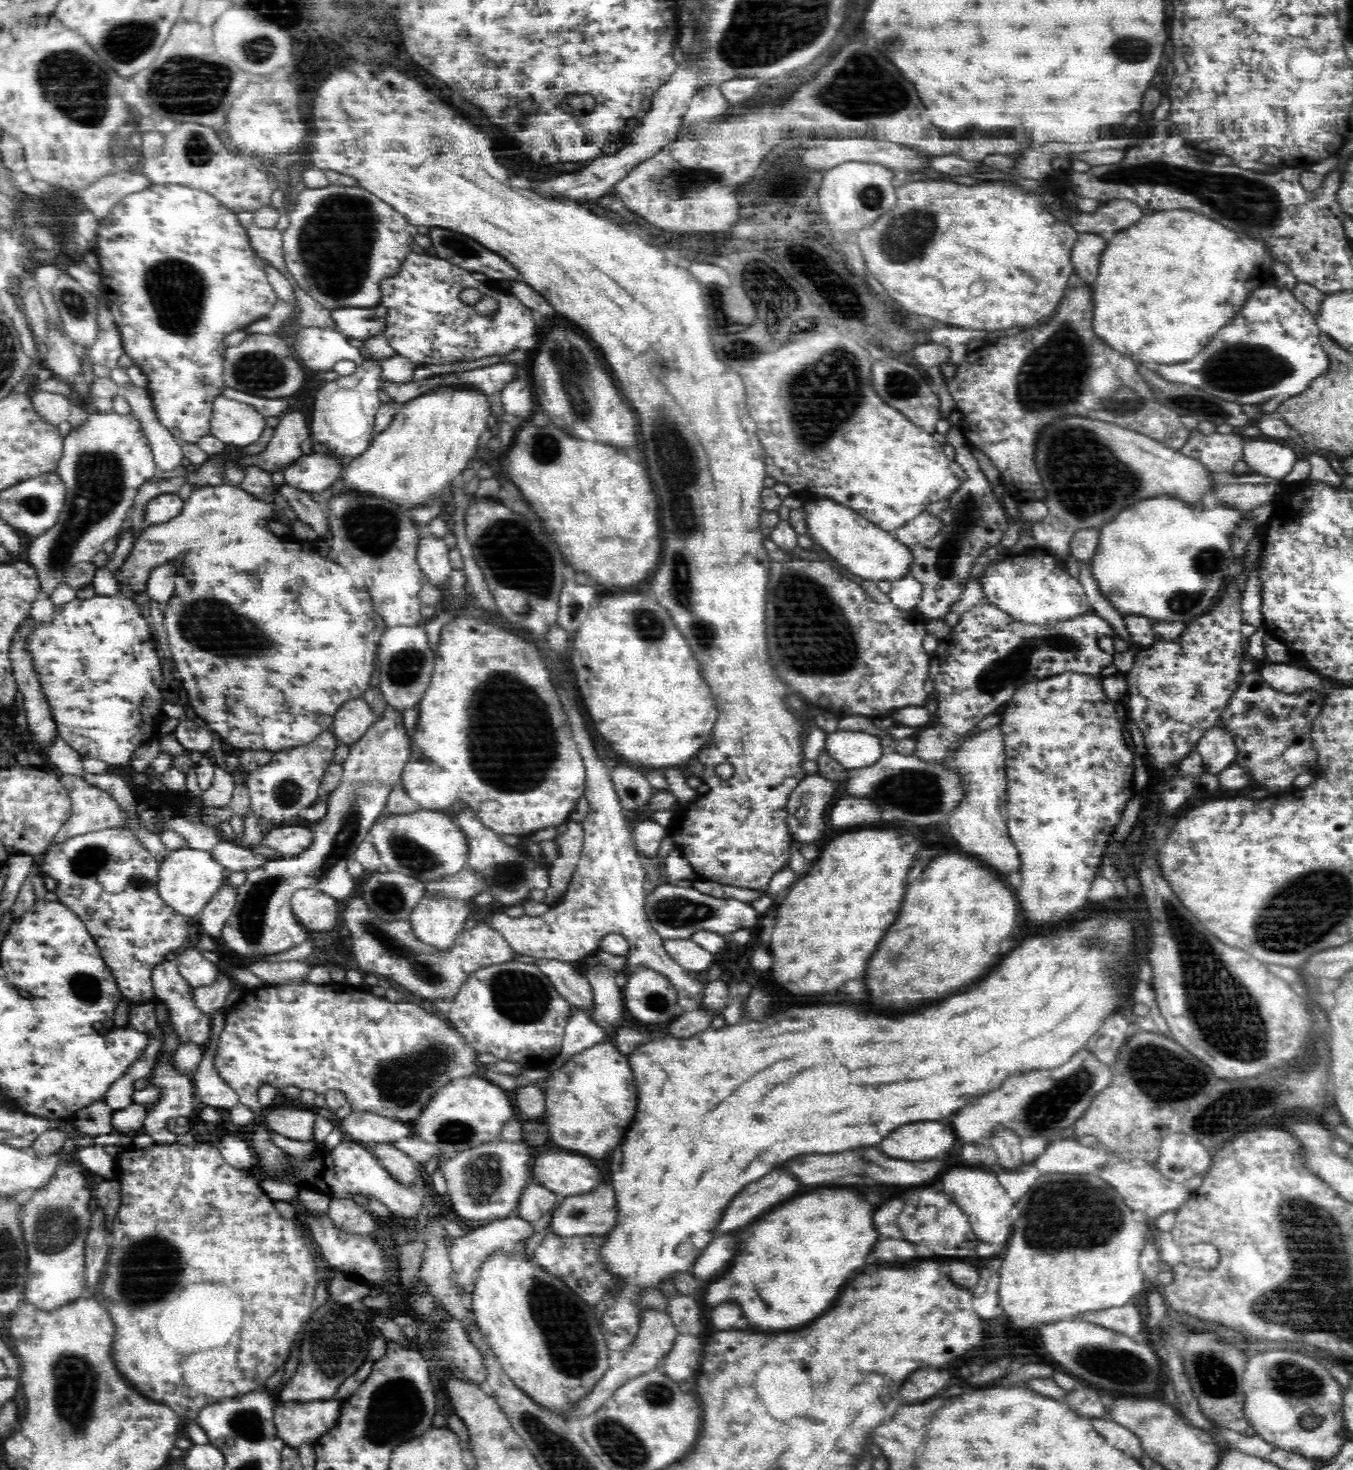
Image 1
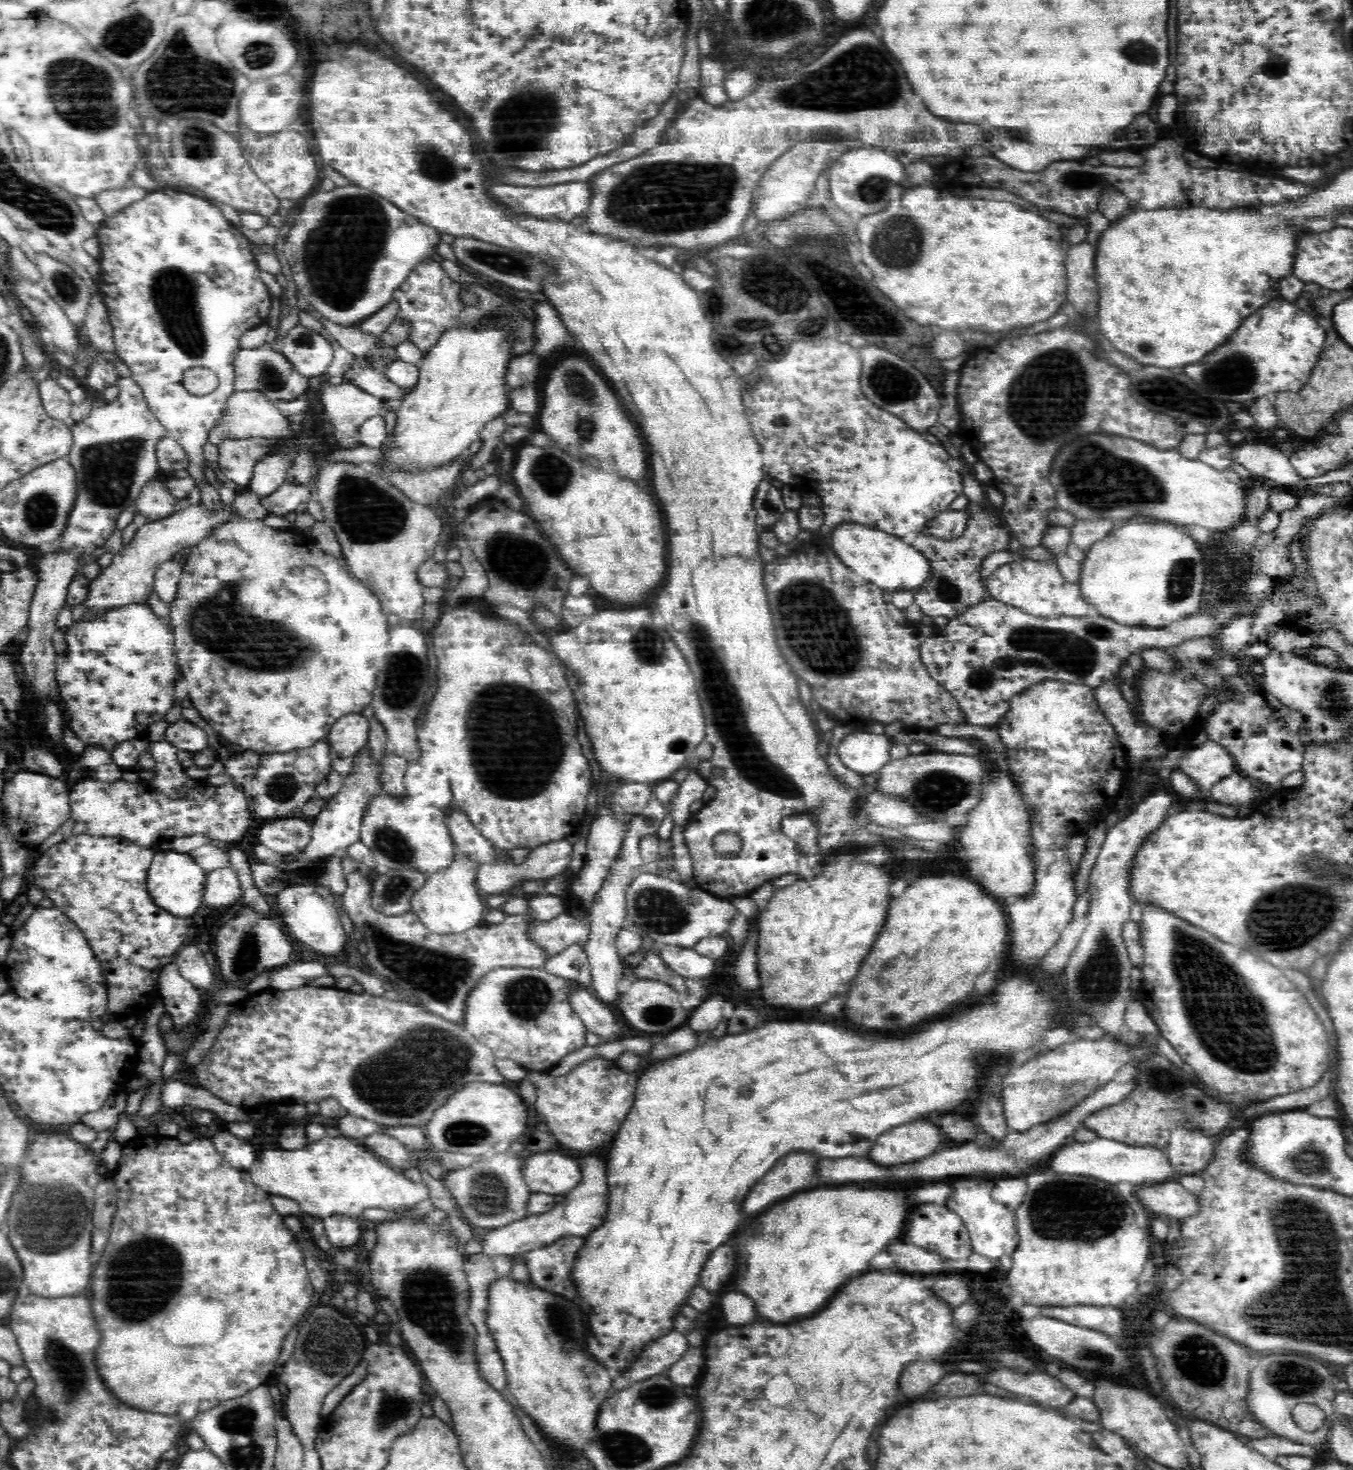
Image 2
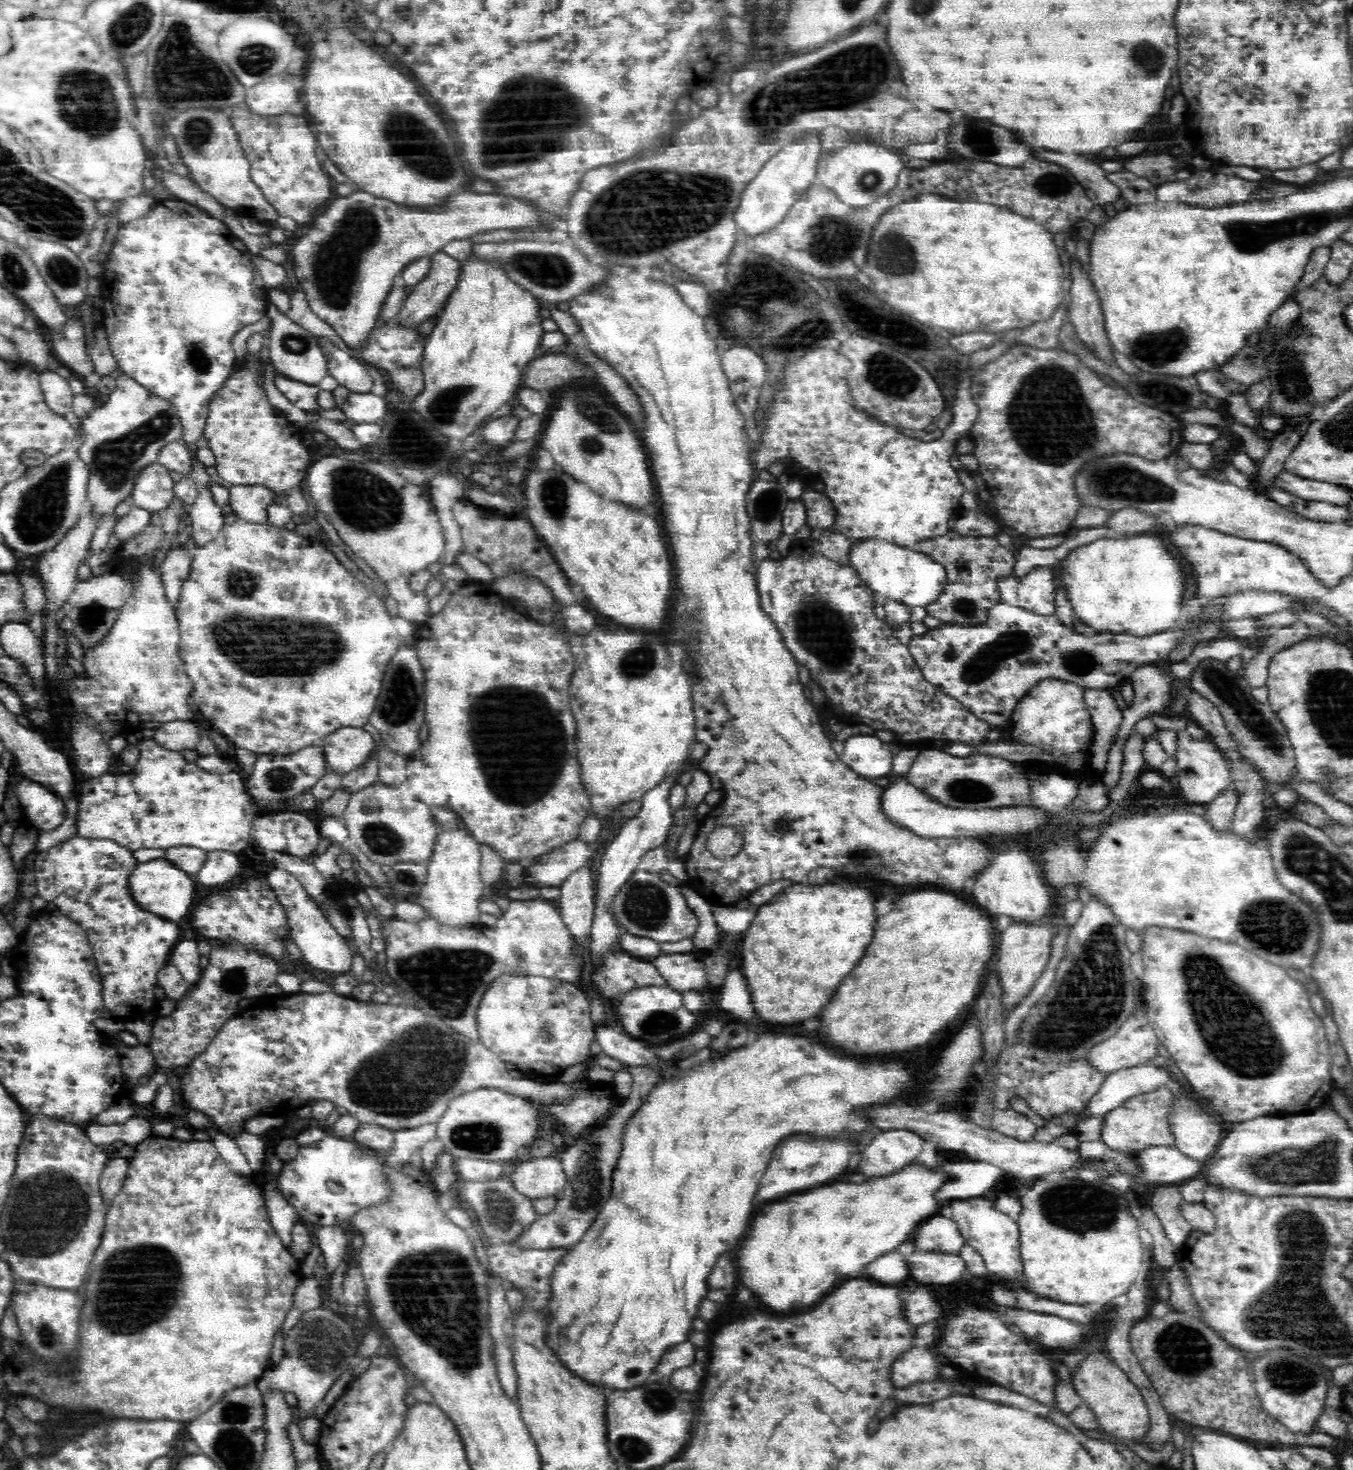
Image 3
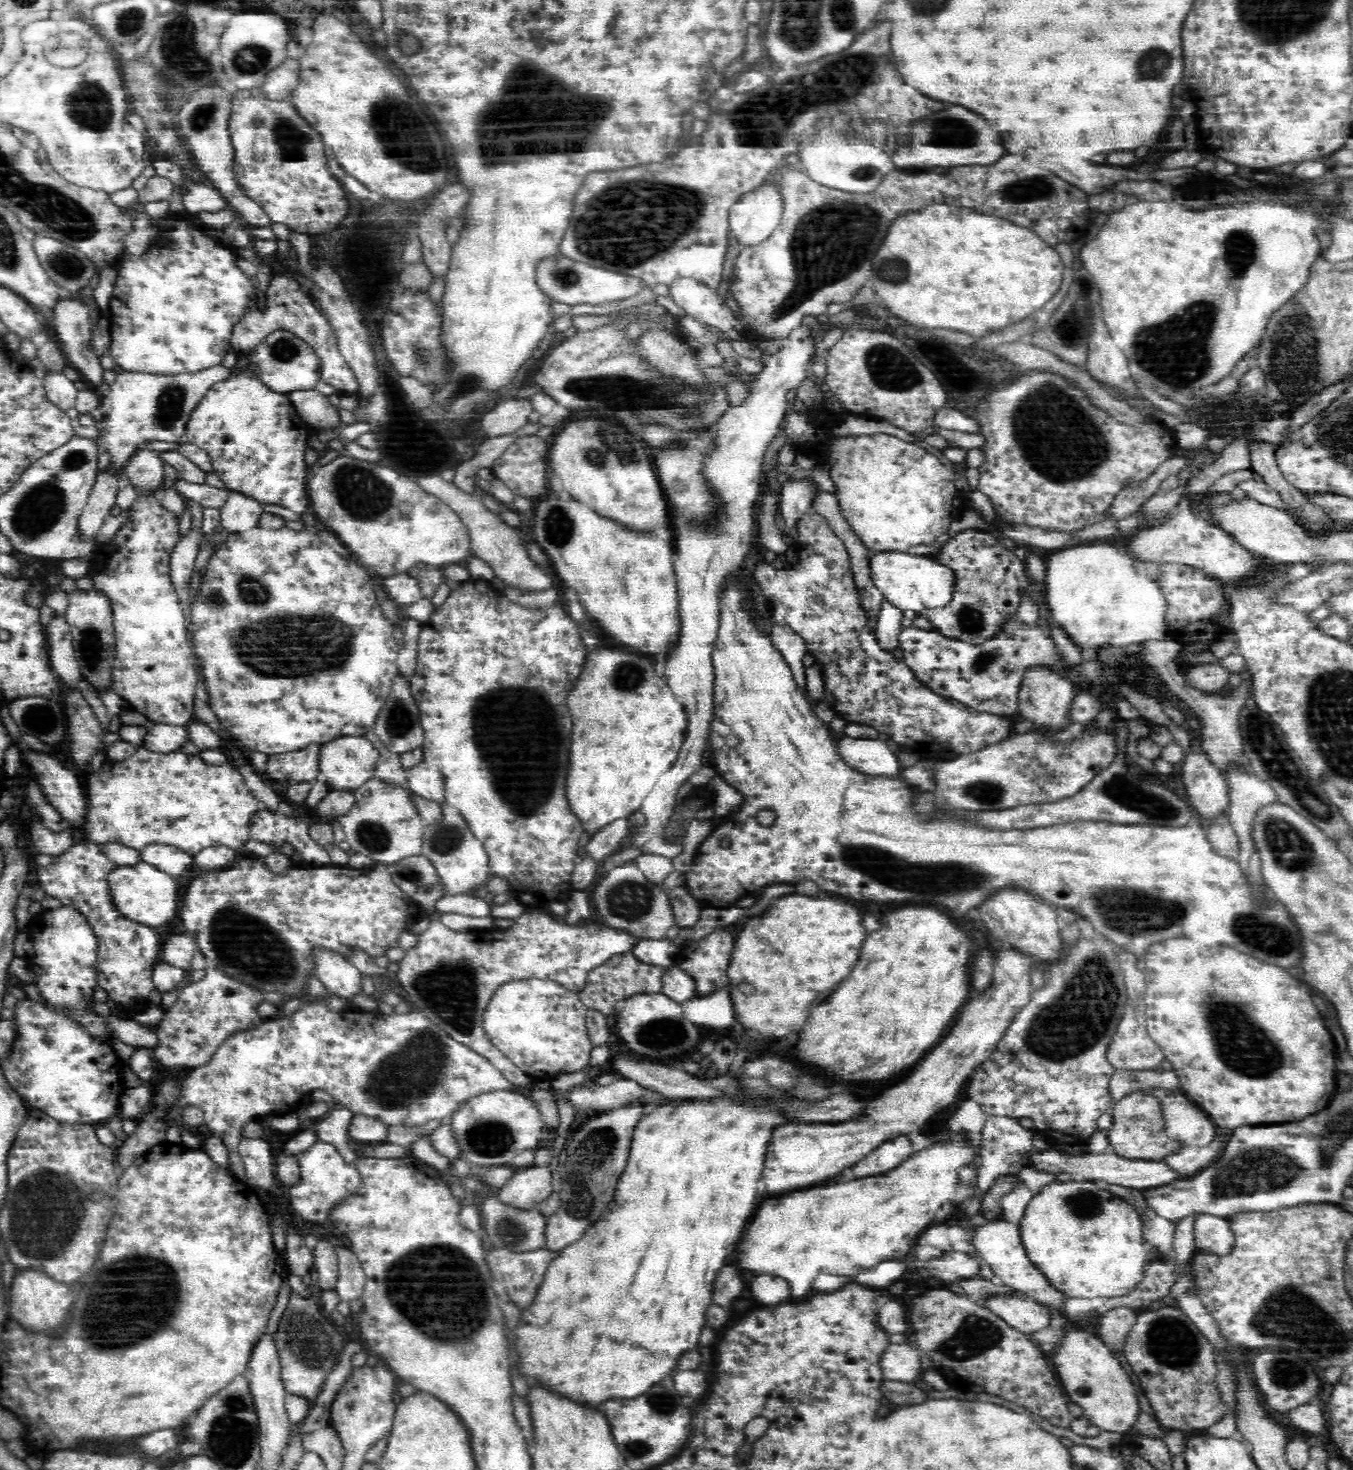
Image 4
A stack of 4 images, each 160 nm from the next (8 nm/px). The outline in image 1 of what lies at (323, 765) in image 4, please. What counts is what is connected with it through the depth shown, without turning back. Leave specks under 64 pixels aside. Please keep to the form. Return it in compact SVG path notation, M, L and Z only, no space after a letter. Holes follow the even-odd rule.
M351 700L342 705L334 715L332 733L338 744L352 746L370 730L376 721L376 715L366 701Z

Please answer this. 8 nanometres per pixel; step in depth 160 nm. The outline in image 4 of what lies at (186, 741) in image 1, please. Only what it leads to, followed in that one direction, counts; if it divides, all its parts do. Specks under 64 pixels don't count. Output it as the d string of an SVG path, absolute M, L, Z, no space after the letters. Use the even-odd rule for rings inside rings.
M157 723L147 730L140 746L150 752L166 754L180 750L187 737L185 726Z

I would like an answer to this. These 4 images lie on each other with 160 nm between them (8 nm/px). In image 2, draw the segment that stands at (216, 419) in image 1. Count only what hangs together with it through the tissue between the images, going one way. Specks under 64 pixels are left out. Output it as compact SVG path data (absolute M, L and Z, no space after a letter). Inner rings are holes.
M260 390L234 392L227 400L227 404L228 407L223 413L222 420L209 432L208 444L218 445L229 435L230 437L234 437L234 439L253 435L290 440L294 440L296 437L296 435L292 433L291 423L286 419L285 414L277 407L277 403L268 400L268 397L263 392L260 392Z

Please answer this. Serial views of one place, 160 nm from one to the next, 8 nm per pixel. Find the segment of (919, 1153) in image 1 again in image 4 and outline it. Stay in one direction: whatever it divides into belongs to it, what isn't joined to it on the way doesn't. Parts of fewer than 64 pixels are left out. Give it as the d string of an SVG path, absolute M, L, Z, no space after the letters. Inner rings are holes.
M897 1136L881 1144L859 1160L858 1164L852 1165L852 1174L858 1178L880 1175L894 1166L898 1166L902 1160L906 1160L906 1156L910 1156L914 1152L910 1141L906 1138Z

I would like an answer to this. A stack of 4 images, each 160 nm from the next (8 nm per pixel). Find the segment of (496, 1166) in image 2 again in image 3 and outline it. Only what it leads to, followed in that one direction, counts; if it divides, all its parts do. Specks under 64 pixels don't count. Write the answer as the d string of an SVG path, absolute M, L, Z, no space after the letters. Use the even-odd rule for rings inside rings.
M508 1176L488 1182L466 1181L462 1185L461 1189L454 1190L454 1196L460 1196L464 1204L474 1209L483 1230L483 1239L489 1244L515 1244L540 1216L533 1202L514 1190Z

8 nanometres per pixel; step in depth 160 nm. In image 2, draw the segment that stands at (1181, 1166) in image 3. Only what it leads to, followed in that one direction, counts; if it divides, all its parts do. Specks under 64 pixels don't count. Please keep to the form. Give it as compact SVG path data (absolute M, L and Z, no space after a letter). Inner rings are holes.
M1096 1137L1093 1141L1064 1144L1053 1153L1048 1166L1058 1174L1078 1174L1078 1176L1094 1176L1100 1180L1108 1180L1112 1184L1126 1182L1132 1188L1146 1188L1177 1180L1177 1170L1168 1159L1166 1148L1146 1145L1132 1147L1110 1139Z

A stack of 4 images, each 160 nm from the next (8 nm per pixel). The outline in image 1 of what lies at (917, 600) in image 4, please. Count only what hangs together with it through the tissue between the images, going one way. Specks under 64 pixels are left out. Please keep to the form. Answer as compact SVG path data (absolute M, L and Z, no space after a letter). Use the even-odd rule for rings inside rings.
M814 499L802 507L807 512L812 538L852 574L864 580L874 580L876 583L882 580L900 582L902 578L911 575L915 565L913 552L910 545L898 540L896 535L882 530L856 511L826 499Z

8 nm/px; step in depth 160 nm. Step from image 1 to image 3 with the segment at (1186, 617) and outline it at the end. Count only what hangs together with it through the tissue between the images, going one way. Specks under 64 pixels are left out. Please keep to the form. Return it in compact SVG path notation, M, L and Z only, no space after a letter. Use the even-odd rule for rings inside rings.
M1161 533L1136 534L1124 538L1099 538L1072 548L1054 568L1058 586L1063 586L1078 621L1097 633L1138 638L1160 635L1176 628L1181 621L1183 576L1176 556L1167 548Z

